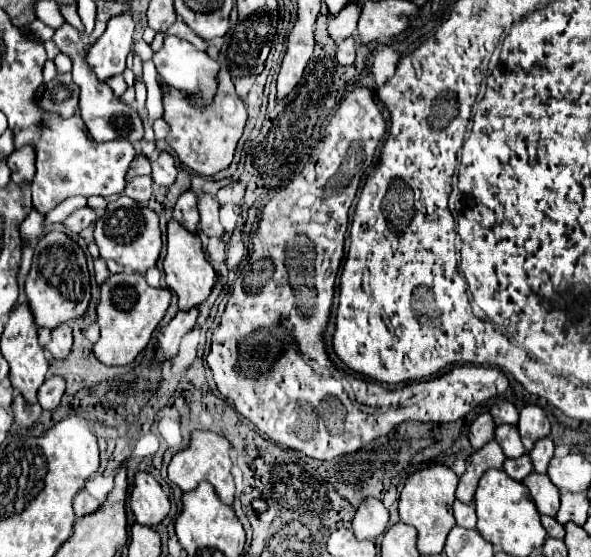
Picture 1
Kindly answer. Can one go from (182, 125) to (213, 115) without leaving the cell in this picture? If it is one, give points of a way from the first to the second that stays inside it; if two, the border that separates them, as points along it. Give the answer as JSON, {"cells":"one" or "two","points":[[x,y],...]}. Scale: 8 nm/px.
{"cells":"one","points":[[181,123],[195,123]]}

